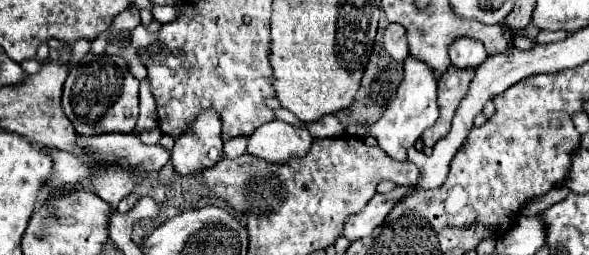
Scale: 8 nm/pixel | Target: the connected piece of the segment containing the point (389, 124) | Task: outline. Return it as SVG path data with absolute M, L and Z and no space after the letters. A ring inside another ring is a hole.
M409 55L403 61L403 79L397 87L395 99L389 103L385 109L383 117L373 123L371 127L361 125L349 125L347 133L356 137L373 135L379 141L379 147L393 159L405 161L407 159L407 149L415 145L415 141L421 137L421 133L431 127L439 117L439 107L437 107L437 73L421 59Z

